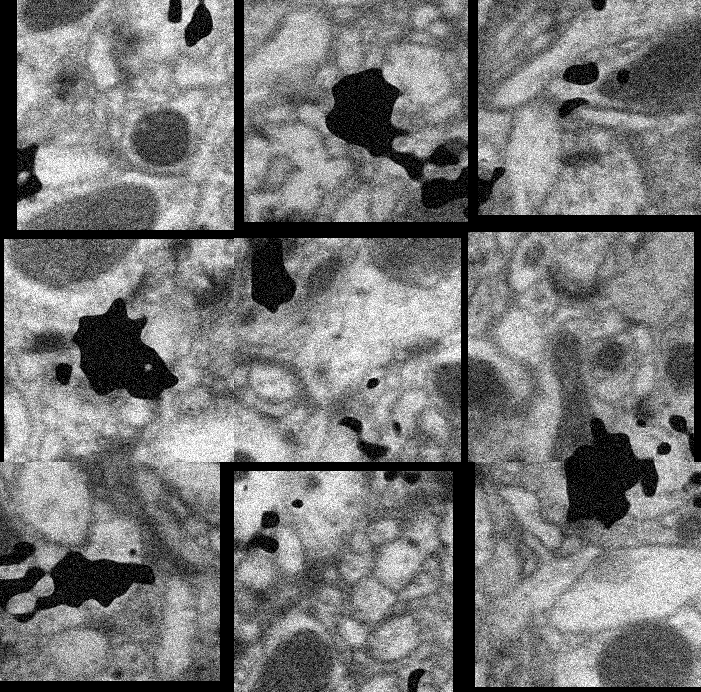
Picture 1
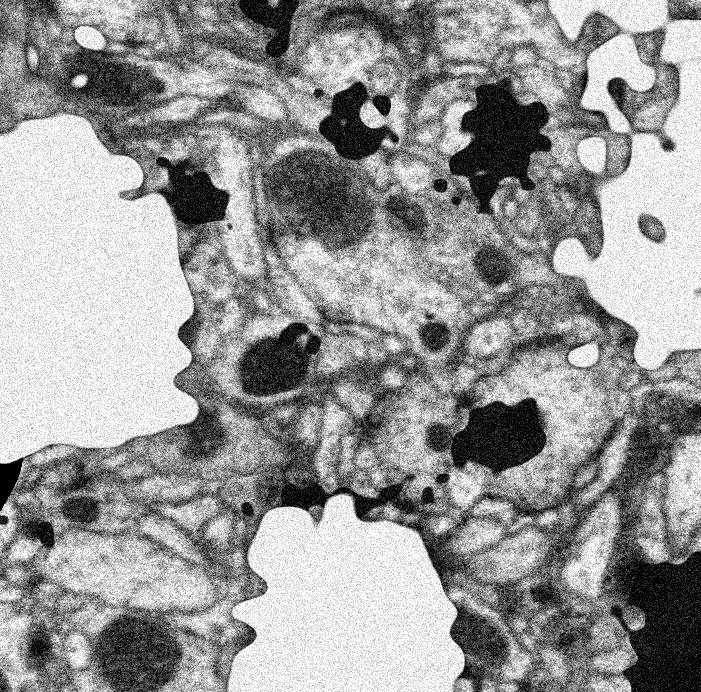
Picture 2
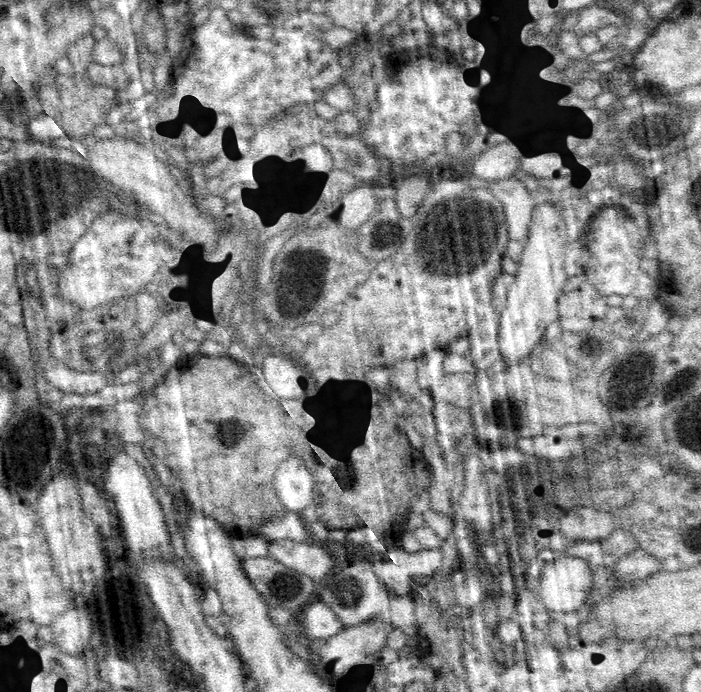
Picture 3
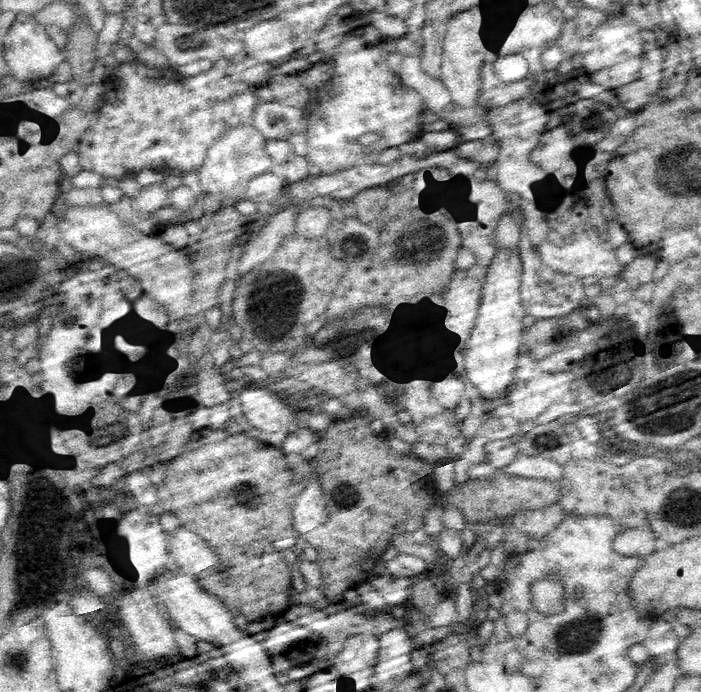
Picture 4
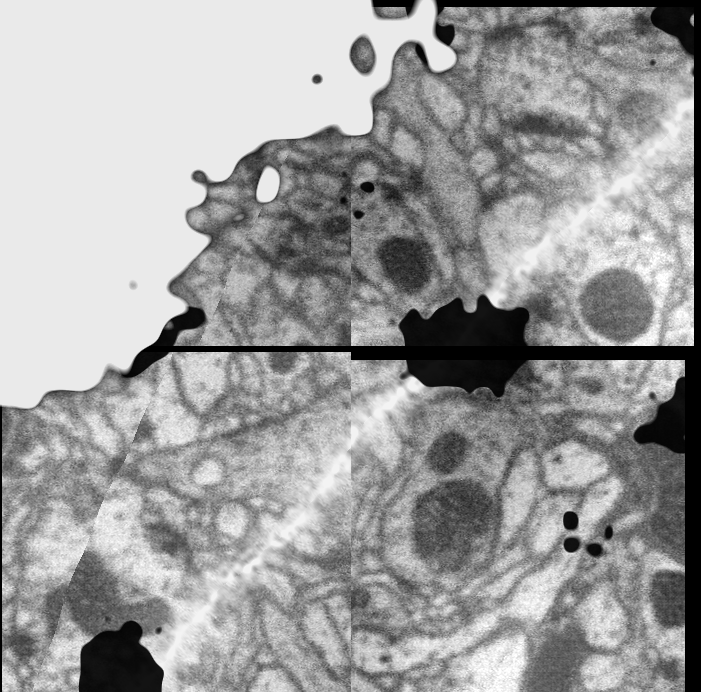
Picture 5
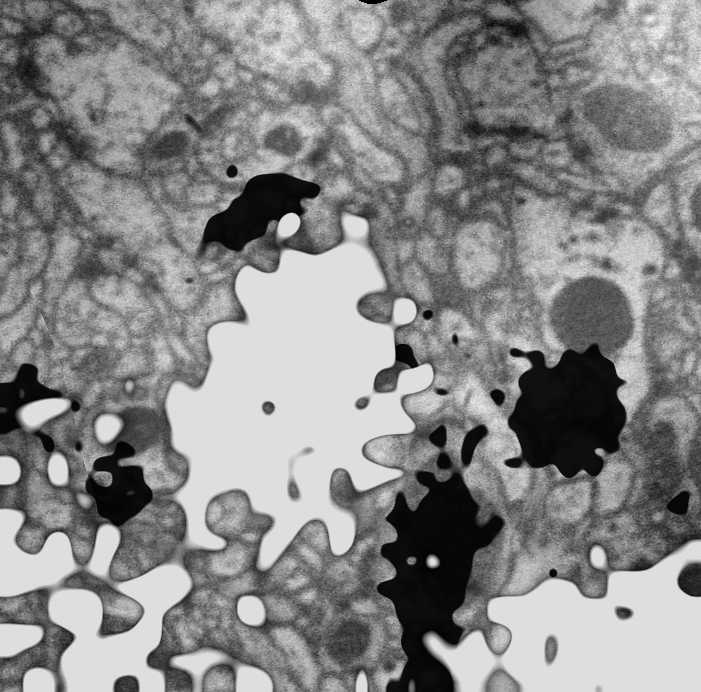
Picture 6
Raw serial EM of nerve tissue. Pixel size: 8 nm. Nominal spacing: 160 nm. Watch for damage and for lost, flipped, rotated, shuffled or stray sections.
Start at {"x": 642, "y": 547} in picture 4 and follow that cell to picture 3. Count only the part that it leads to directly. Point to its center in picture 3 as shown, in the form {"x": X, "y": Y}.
{"x": 636, "y": 565}

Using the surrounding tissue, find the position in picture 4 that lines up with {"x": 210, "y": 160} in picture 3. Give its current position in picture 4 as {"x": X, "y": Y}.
{"x": 161, "y": 205}

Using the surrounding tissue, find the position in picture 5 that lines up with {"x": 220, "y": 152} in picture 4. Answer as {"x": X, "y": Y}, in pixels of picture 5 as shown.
{"x": 448, "y": 112}

